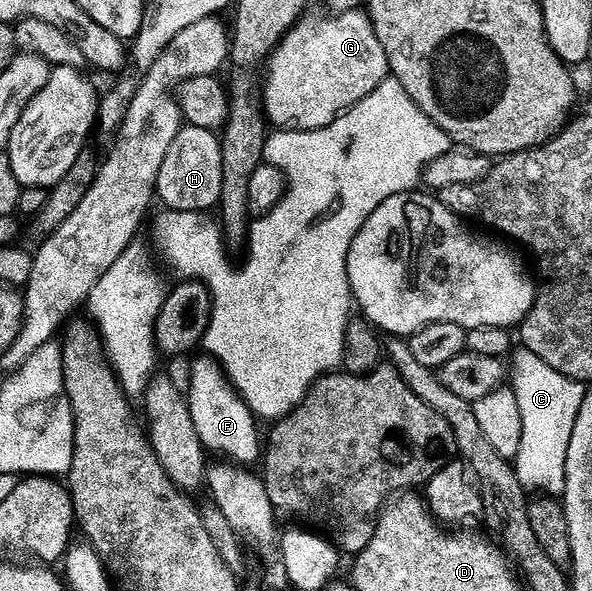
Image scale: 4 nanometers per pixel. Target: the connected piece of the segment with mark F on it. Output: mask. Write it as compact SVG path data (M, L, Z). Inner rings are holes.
M205 353L198 355L189 367L189 383L185 386L188 411L196 434L208 452L223 453L222 456L236 464L251 465L261 455L261 435L255 427L257 419L228 381L220 362Z

